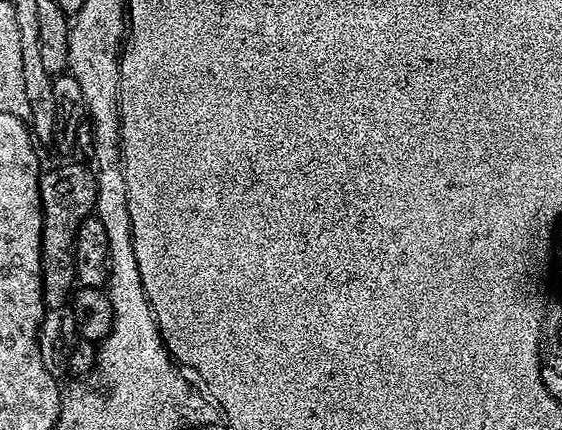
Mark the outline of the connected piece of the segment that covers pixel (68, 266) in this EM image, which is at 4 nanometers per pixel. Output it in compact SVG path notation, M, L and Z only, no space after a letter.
M66 163L63 167L56 168L55 171L43 170L38 184L40 185L40 201L42 202L42 300L46 302L47 308L60 309L67 306L68 300L76 290L76 280L74 277L74 239L78 236L80 225L89 215L94 214L94 206L96 205L96 177L93 170L87 164L85 167L82 163Z

